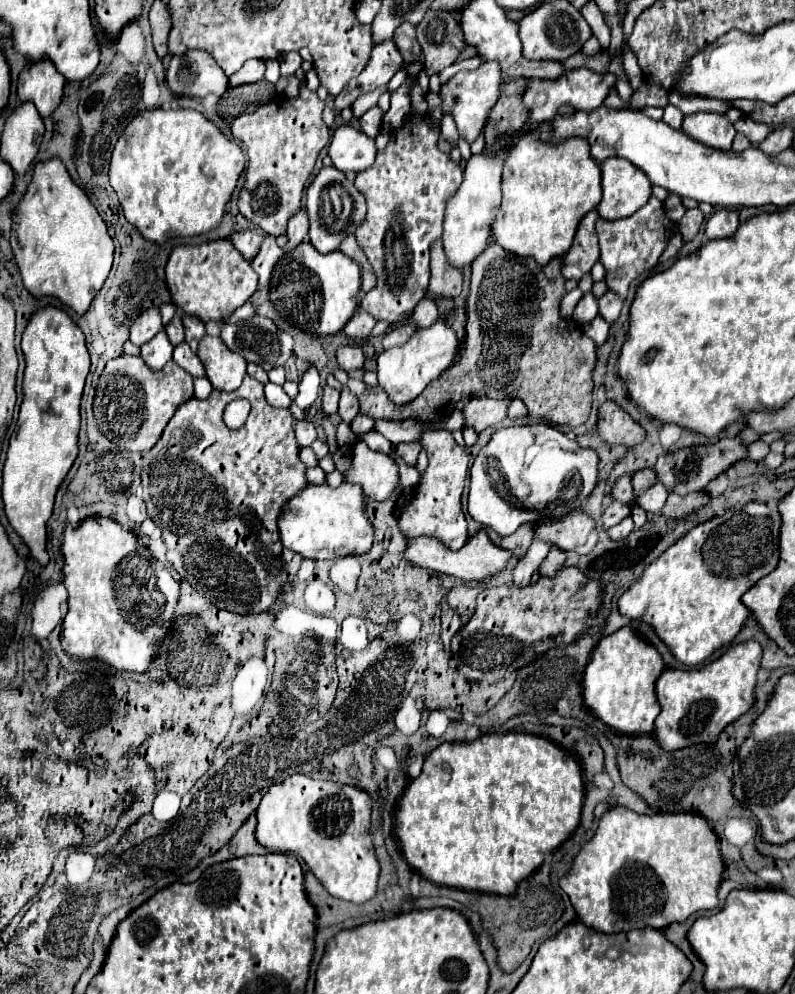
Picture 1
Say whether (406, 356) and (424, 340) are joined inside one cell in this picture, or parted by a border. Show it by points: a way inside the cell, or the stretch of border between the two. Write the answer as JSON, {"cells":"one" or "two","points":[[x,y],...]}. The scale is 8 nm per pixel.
{"cells":"one","points":[[410,356]]}

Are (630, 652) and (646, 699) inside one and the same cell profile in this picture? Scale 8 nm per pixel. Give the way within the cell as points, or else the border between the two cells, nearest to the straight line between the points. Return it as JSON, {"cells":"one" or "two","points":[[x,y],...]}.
{"cells":"one","points":[[634,661],[647,697]]}

